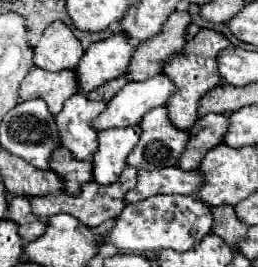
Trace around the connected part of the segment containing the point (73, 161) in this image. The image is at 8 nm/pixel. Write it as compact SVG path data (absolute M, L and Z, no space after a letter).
M59 146L51 156L51 170L63 176L67 184L67 194L79 194L81 184L93 180L91 162L77 160L65 146Z

